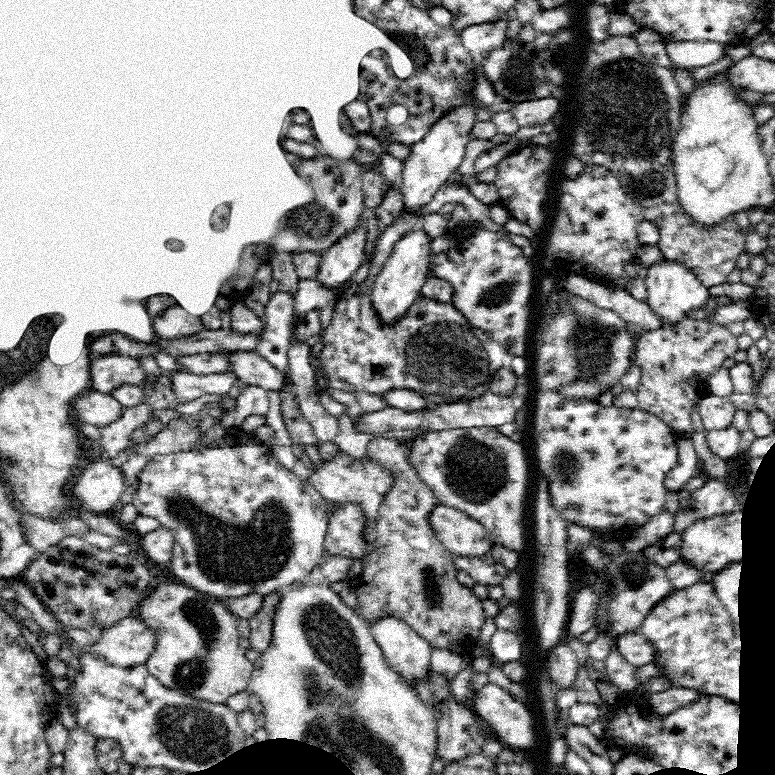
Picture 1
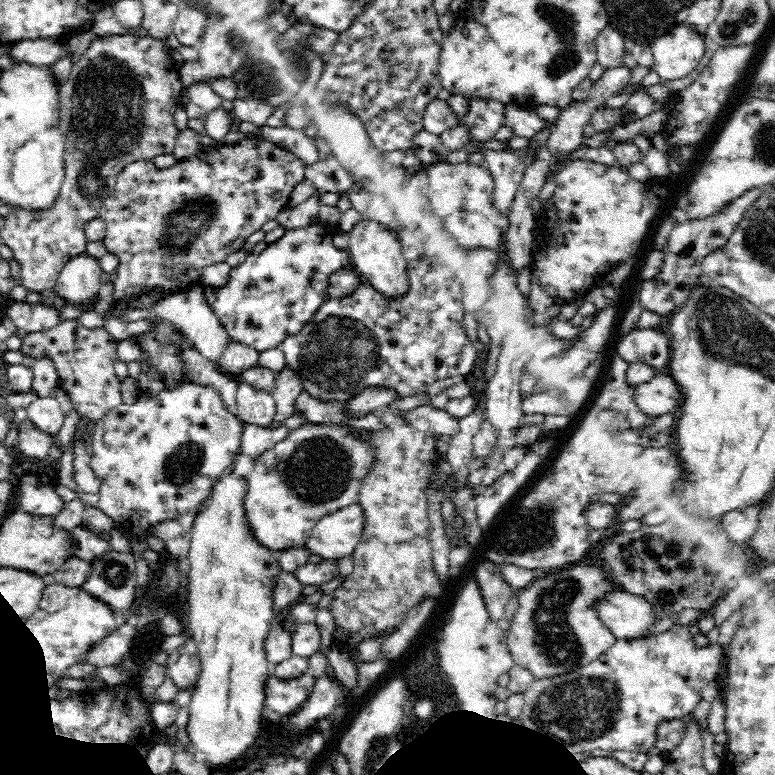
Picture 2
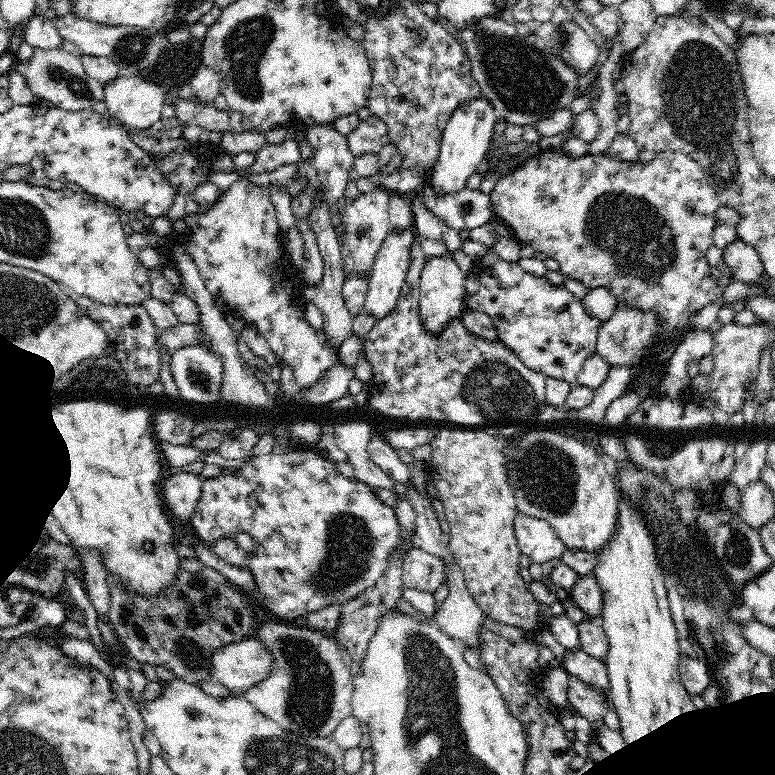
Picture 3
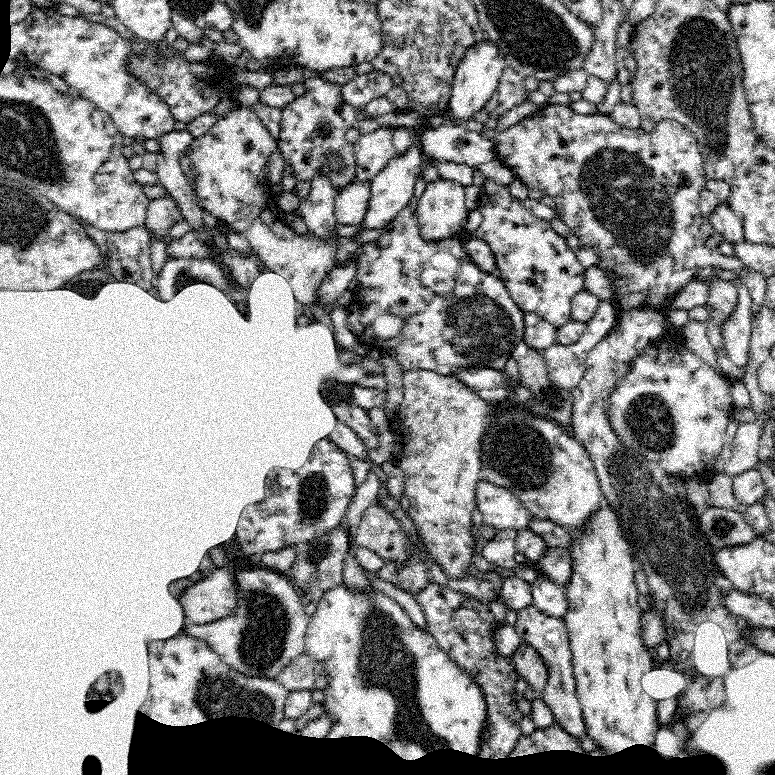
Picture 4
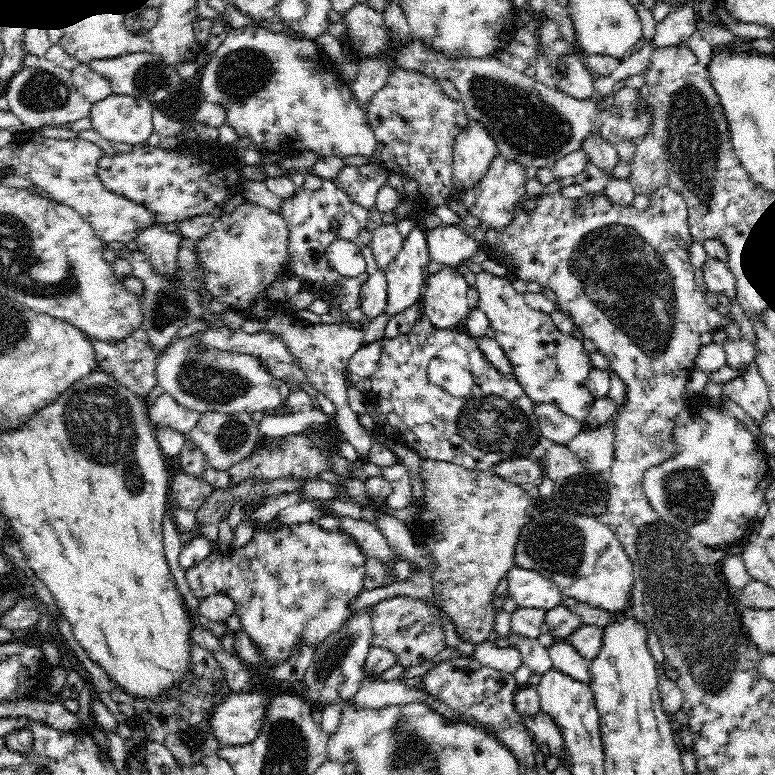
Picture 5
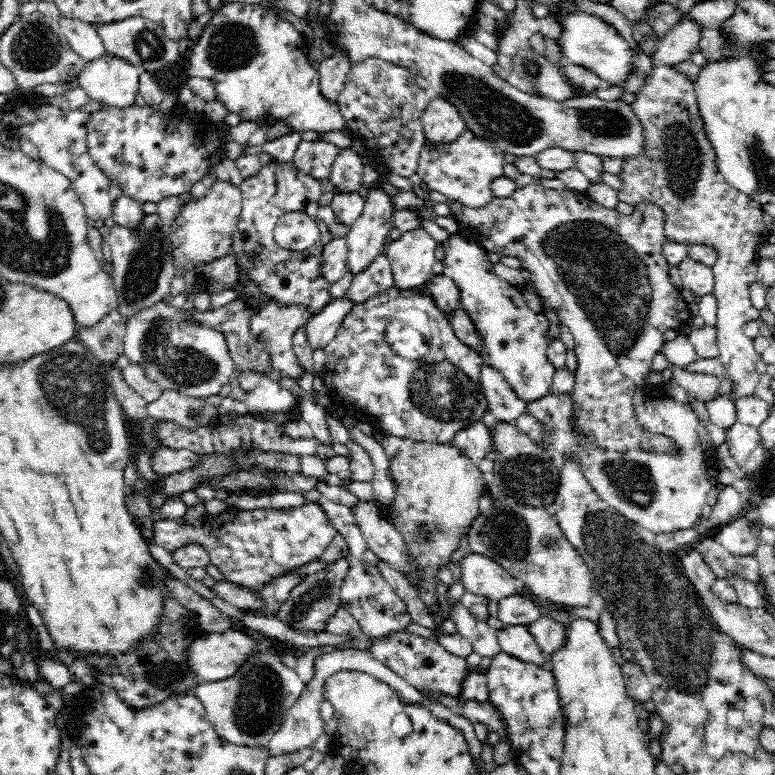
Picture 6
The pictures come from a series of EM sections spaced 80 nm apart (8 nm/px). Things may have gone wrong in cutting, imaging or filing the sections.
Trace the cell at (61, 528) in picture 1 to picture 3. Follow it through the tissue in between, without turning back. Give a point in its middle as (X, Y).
(94, 561)

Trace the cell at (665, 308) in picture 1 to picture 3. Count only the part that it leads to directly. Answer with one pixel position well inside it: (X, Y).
(743, 259)

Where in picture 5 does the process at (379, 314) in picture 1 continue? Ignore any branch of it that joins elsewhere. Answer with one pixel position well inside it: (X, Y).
(446, 303)

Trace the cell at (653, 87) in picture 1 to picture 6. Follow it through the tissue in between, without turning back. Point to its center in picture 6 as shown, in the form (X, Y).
(677, 173)

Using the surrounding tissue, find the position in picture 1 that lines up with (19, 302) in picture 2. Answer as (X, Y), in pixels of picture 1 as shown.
(735, 301)

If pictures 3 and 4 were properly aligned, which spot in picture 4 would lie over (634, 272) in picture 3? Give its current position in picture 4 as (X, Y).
(625, 228)

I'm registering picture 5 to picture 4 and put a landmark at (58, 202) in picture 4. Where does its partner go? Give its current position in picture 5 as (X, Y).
(38, 307)

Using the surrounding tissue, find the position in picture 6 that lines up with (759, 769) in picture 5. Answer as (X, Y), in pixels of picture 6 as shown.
(729, 765)

